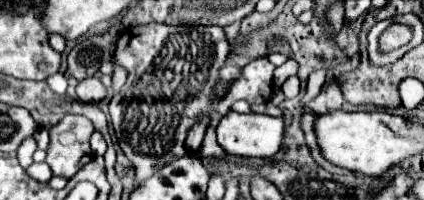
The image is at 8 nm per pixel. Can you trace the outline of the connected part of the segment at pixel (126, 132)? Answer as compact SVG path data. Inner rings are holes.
M147 24L129 28L121 34L113 54L115 64L127 70L127 82L119 94L109 102L109 114L117 144L135 168L135 182L151 178L163 160L163 144L185 144L189 128L195 124L197 114L209 108L211 122L205 140L197 150L199 158L227 158L225 150L217 144L217 122L231 110L235 100L251 100L251 104L271 98L271 80L275 66L267 56L259 56L245 66L245 72L231 84L229 92L215 100L211 86L217 82L219 68L229 54L229 42L221 26L167 26Z

